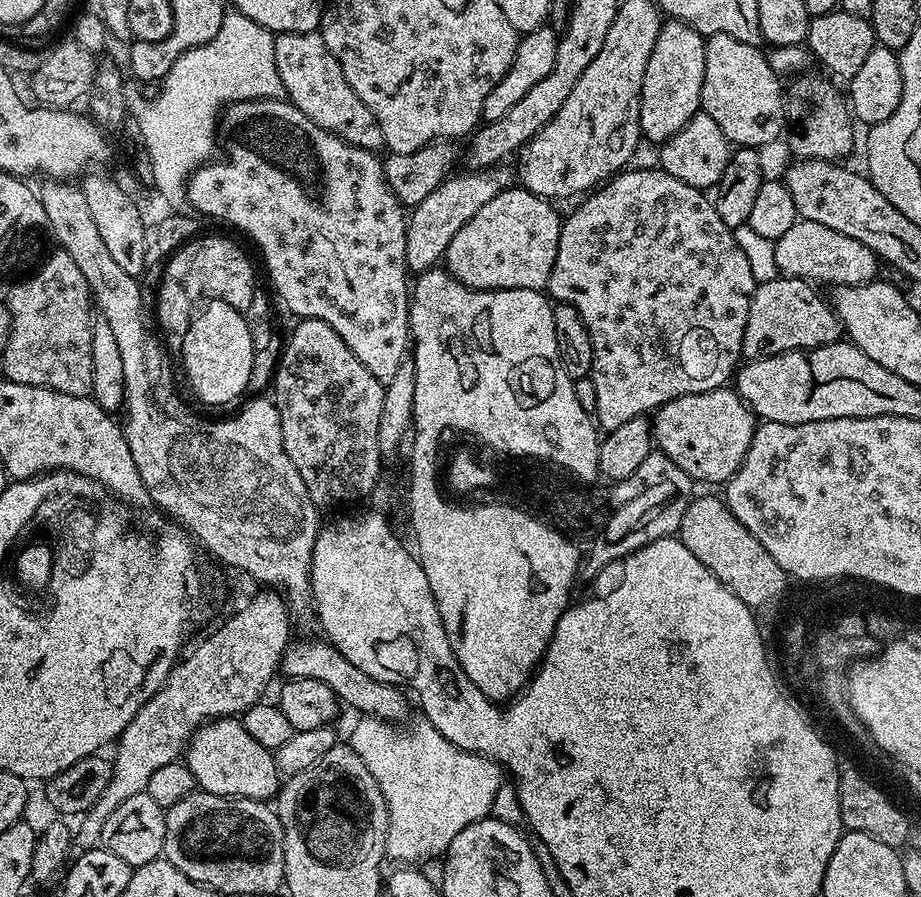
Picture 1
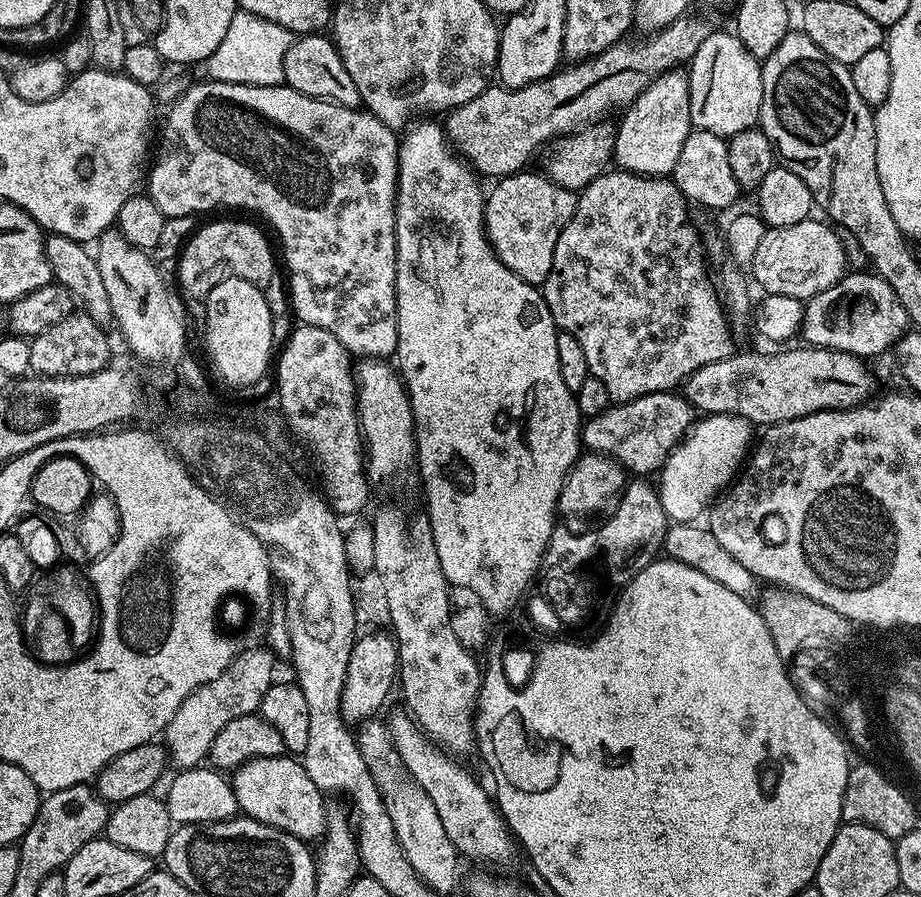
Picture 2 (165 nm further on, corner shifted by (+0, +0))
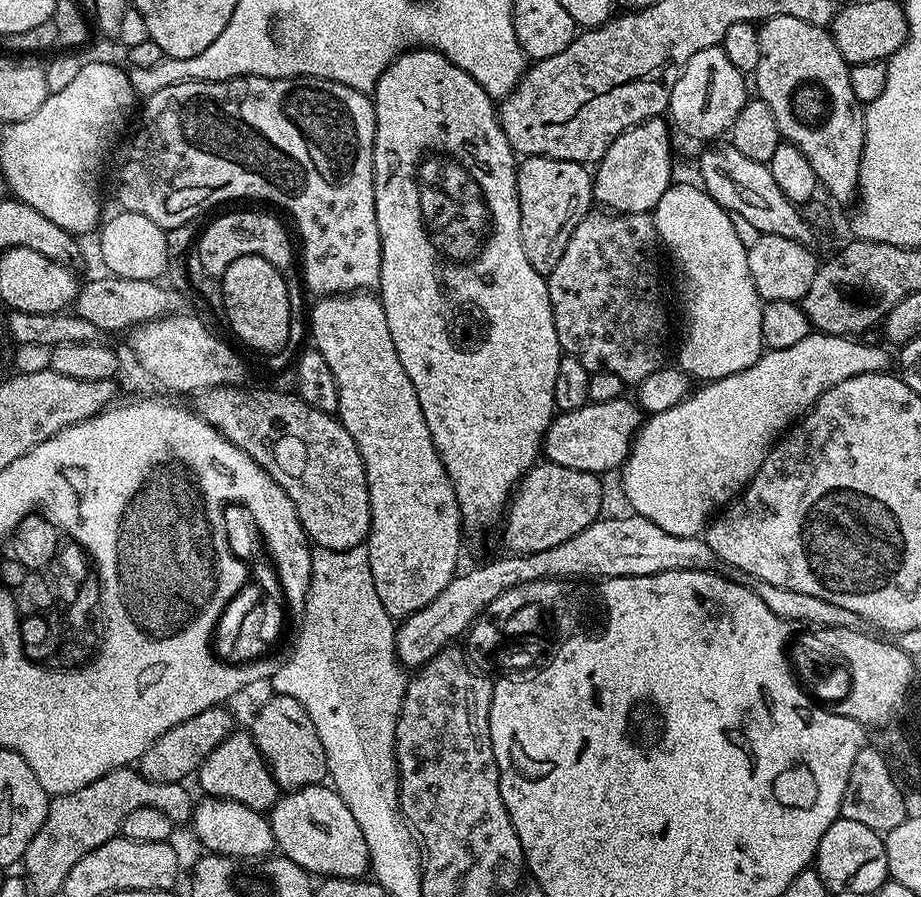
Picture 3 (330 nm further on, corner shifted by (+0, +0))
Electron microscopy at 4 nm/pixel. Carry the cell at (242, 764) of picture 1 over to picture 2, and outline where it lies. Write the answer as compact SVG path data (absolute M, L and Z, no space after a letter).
M288 754L274 758L254 758L231 773L230 783L237 809L251 820L266 822L266 826L294 834L305 842L316 842L323 837L326 796L318 790L318 786L314 786L314 782L310 782L310 774L306 774L299 759Z

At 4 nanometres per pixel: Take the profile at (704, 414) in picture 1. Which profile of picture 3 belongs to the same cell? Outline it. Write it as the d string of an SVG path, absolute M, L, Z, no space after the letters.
M621 398L597 404L589 402L578 410L560 412L553 419L544 435L542 452L549 464L570 466L570 470L605 474L611 468L619 469L627 460L641 423L641 409L631 399Z

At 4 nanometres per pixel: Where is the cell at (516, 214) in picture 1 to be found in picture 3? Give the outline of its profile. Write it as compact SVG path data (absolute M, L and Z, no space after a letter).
M525 156L519 161L516 169L518 230L522 234L522 250L526 250L526 259L534 270L547 274L558 266L566 242L574 234L574 226L593 207L592 177L593 173L578 162L545 156Z

